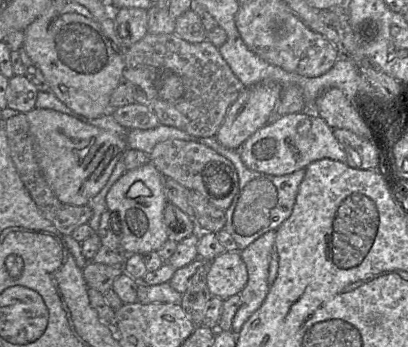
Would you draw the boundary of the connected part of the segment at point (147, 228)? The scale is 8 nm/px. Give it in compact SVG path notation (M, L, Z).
M149 162L126 171L107 193L107 209L117 213L120 218L124 255L157 252L168 240L164 219L164 209L167 204L164 178Z

